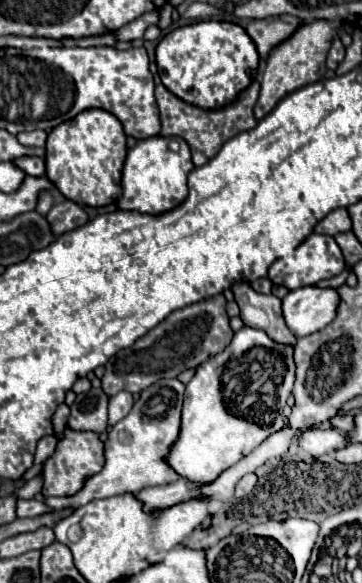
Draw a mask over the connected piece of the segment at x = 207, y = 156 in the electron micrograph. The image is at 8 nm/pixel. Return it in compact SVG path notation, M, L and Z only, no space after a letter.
M253 80L249 84L249 88L245 88L227 106L215 108L215 110L203 110L199 106L183 102L175 94L171 94L163 84L159 84L155 88L155 98L157 98L157 106L159 106L159 118L161 118L159 136L163 136L163 138L171 138L171 136L183 138L189 144L189 148L191 148L193 164L195 166L203 166L205 162L209 162L221 150L221 146L229 138L233 138L233 136L237 136L237 134L241 134L245 130L251 130L257 124L257 120L253 116L253 106L257 102L257 96L259 96L259 80Z

